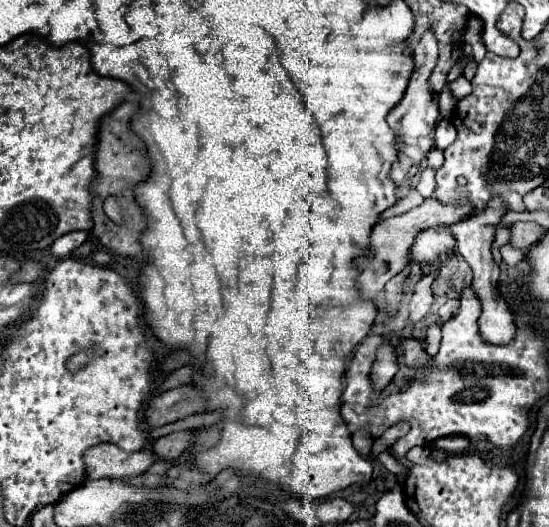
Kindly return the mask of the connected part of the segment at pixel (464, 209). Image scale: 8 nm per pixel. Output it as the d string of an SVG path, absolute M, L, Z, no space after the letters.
M435 196L433 198L427 198L421 206L409 210L407 214L401 214L401 216L393 216L393 218L387 218L383 220L381 224L377 224L377 228L373 230L373 236L371 236L371 242L379 242L379 262L377 262L377 270L375 272L369 272L365 270L363 274L363 296L369 296L369 298L375 298L377 292L383 290L385 282L391 280L407 262L407 248L413 244L415 236L419 232L423 232L425 228L431 228L431 226L437 226L437 224L455 224L455 222L463 222L465 218L471 216L471 210L473 210L473 204L469 198L463 198L459 204L443 204L439 202Z

